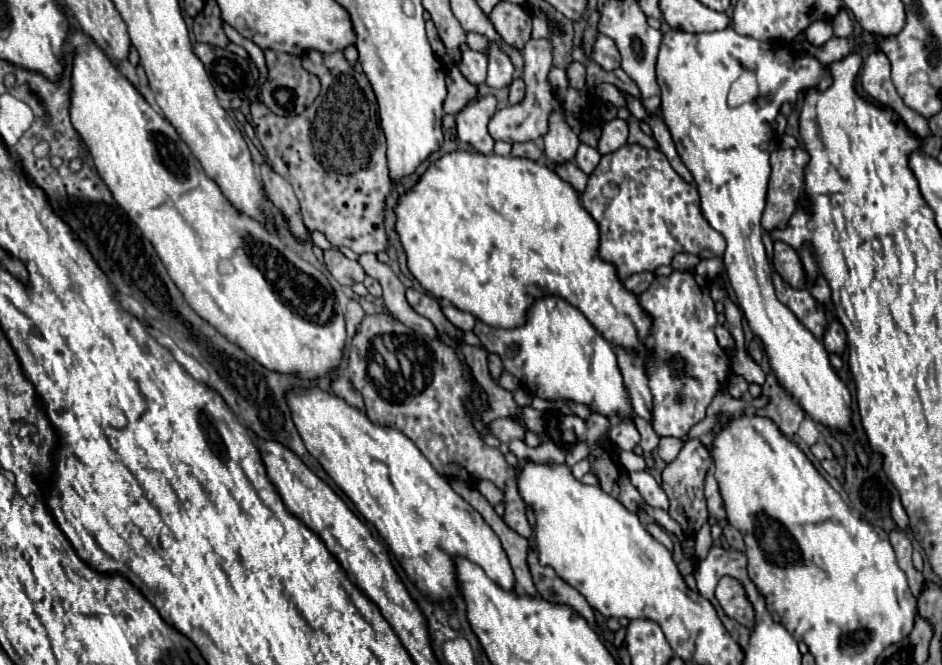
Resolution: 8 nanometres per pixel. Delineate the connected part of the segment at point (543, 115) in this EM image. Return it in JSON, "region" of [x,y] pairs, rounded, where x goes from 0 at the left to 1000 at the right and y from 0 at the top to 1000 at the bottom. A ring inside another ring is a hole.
{"region":[[[582,57],[575,60],[561,60],[554,72],[554,84],[556,84],[556,108],[554,117],[558,123],[558,144],[552,156],[546,159],[537,159],[533,165],[529,165],[520,186],[520,205],[524,211],[533,211],[533,214],[561,214],[561,211],[571,211],[577,205],[577,198],[582,198],[582,174],[588,162],[588,144],[586,144],[586,129],[582,123],[582,108],[586,102],[586,66]]]}

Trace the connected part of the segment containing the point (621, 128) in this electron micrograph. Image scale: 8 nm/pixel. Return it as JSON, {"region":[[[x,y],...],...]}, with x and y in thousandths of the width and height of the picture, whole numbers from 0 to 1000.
{"region":[[[654,177],[645,186],[641,186],[639,205],[637,205],[637,214],[635,214],[635,226],[639,232],[652,229],[652,226],[656,226],[658,220],[665,217],[665,208],[667,208],[667,183],[660,180],[660,177]]]}

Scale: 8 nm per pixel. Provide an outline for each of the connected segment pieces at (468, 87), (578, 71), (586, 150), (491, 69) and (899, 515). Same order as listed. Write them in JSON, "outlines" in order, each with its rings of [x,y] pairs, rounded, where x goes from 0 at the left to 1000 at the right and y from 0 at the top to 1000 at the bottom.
{"outlines":[[[[478,96],[478,102],[476,102],[473,132],[476,132],[476,144],[471,150],[473,171],[486,171],[499,150],[503,150],[507,144],[507,132],[490,114],[490,108],[486,105],[484,96]]],[[[607,93],[607,99],[603,102],[603,120],[605,120],[605,129],[611,132],[611,135],[618,135],[620,132],[620,123],[622,123],[622,105],[616,93]]],[[[616,217],[614,229],[611,229],[611,235],[609,235],[609,244],[611,244],[611,250],[614,250],[618,259],[626,262],[626,259],[633,253],[633,247],[637,244],[637,238],[639,238],[639,232],[637,232],[633,223],[628,223],[628,220],[624,220],[624,217]]],[[[522,66],[520,78],[518,78],[518,117],[516,126],[522,132],[535,132],[541,129],[546,117],[546,99],[539,90],[539,84],[535,84],[535,78],[531,78],[529,66]]],[[[947,749],[945,767],[947,767],[947,779],[949,779],[949,785],[951,785],[958,797],[962,797],[962,791],[964,791],[964,776],[962,776],[958,758],[955,758],[955,749]]]]}

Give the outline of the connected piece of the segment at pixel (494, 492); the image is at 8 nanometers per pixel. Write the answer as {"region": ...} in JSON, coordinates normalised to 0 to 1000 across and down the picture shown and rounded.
{"region":[[[510,722],[510,725],[505,728],[505,734],[516,746],[516,752],[518,752],[522,761],[527,761],[529,755],[535,752],[533,737],[529,737],[529,734],[527,734],[522,725],[518,725],[518,722]]]}

